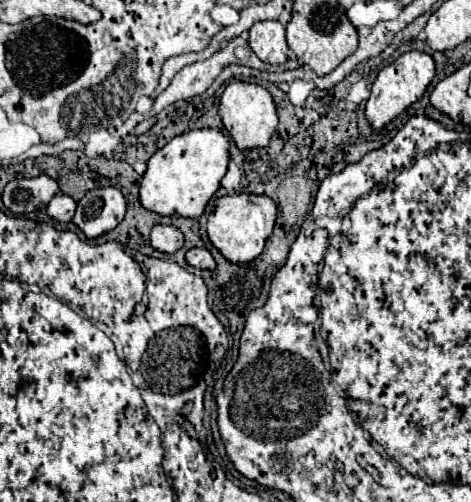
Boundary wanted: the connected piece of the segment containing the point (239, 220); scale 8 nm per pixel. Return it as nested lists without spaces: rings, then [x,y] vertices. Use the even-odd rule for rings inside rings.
[[[233,194],[221,196],[215,202],[215,210],[207,222],[207,236],[211,244],[231,262],[251,262],[255,260],[265,246],[265,240],[271,236],[277,218],[277,204],[265,194]]]

